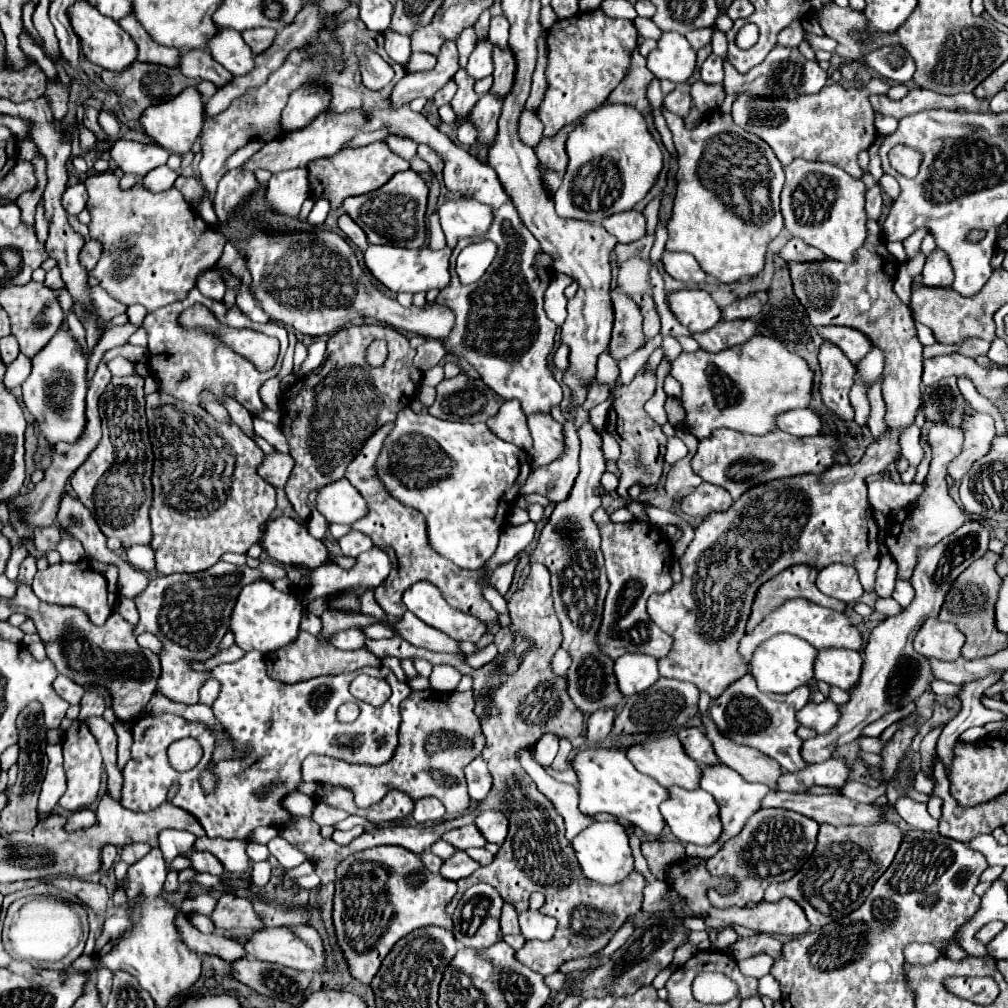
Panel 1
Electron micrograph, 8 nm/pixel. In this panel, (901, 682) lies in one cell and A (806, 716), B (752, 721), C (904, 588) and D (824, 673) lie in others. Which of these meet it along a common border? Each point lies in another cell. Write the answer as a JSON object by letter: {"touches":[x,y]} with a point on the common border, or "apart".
{"A":{"touches":[835,725]},"B":{"touches":[802,756]},"C":{"touches":[914,593]},"D":{"touches":[860,673]}}

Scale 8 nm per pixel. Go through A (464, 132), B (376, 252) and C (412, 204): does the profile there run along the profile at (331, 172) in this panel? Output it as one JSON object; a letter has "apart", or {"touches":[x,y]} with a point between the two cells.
{"A":"apart","B":"apart","C":{"touches":[375,189]}}

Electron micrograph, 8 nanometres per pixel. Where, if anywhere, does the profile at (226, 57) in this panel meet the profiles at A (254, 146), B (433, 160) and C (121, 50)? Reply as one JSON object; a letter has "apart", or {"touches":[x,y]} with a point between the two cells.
{"A":"apart","B":"apart","C":"apart"}

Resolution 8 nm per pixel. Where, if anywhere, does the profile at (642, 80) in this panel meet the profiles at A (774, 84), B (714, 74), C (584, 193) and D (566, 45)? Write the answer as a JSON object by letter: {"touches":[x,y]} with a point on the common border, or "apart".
{"A":"apart","B":"apart","C":{"touches":[625,104]},"D":{"touches":[622,80]}}

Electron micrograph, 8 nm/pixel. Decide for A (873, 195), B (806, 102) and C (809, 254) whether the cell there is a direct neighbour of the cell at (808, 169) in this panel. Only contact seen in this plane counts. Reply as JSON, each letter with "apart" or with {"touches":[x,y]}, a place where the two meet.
{"A":{"touches":[864,204]},"B":{"touches":[825,162]},"C":{"touches":[811,245]}}

